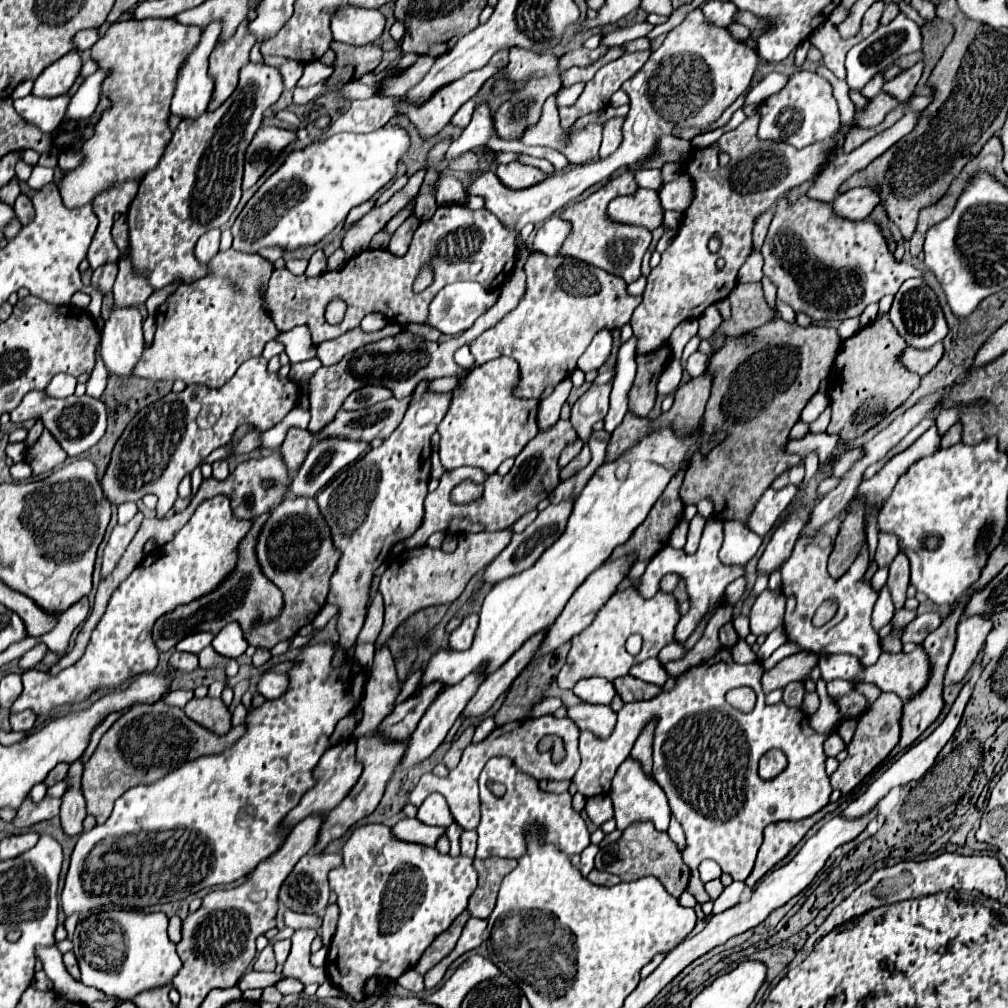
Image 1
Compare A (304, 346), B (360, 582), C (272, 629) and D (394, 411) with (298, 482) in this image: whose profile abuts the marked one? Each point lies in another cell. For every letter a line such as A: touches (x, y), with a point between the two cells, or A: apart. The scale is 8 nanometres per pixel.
A: apart
B: touches (341, 471)
C: touches (300, 496)
D: touches (345, 438)

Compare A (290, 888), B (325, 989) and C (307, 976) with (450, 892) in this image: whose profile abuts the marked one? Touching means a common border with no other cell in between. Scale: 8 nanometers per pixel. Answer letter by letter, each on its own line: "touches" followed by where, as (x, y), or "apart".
A: touches (334, 868)
B: touches (337, 986)
C: touches (326, 972)

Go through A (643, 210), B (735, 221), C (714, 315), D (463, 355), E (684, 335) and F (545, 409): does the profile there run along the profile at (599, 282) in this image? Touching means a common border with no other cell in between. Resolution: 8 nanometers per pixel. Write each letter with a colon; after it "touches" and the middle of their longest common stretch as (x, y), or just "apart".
A: apart
B: touches (635, 309)
C: apart
D: touches (472, 354)
E: apart
F: touches (561, 380)

